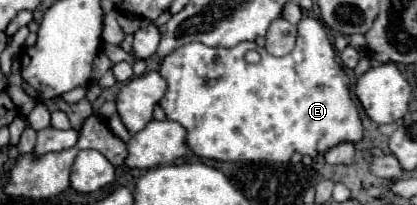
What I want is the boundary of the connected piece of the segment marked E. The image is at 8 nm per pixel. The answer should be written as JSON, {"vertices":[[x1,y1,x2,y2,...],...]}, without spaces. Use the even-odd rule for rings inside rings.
{"vertices":[[303,17,297,29,297,45,285,57,273,57,255,43,239,43,231,49,187,43,161,61,159,73,167,81,167,93,159,105,169,121,185,127,187,145,193,155,219,161,287,163,293,153,309,155,315,159,337,143,357,143,363,139,363,123,357,105,351,99,349,77,337,61,323,23,313,17],[249,49,257,49,261,53,259,63,251,65,243,59,245,51],[209,79,215,79,217,83,209,85]]}

